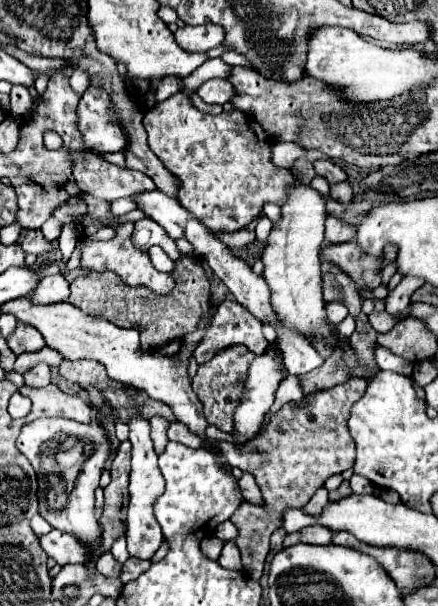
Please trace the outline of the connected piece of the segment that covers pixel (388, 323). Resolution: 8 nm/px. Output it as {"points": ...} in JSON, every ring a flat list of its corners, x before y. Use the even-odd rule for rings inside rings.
{"points":[[407,308,400,314,400,316,392,316,388,314,388,312,376,312,373,311,371,314,368,315,368,320,371,326,378,332,378,333,386,333,391,330,395,324,408,317,410,315,410,309]]}

